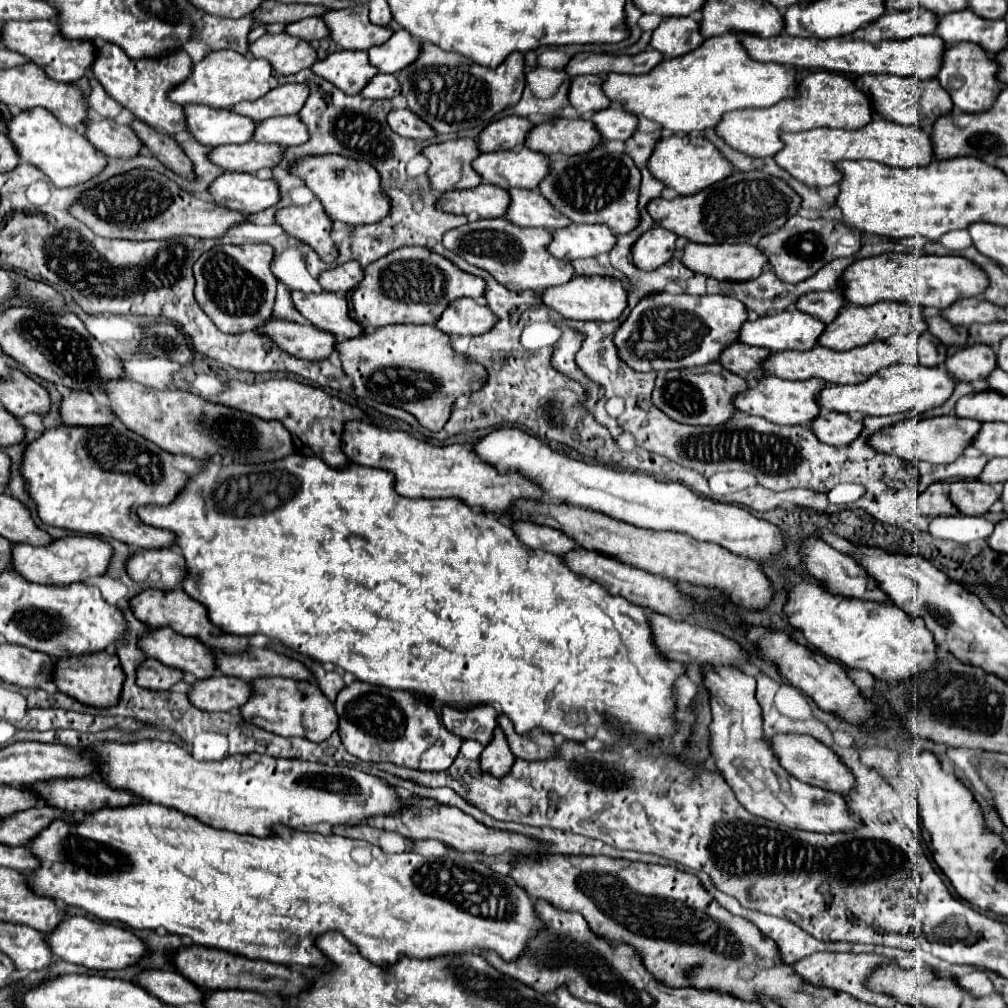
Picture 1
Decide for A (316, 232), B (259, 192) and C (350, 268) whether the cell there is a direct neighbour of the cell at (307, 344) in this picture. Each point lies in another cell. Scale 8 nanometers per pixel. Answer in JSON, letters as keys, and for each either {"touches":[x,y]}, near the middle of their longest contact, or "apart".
{"A":"apart","B":"apart","C":"apart"}

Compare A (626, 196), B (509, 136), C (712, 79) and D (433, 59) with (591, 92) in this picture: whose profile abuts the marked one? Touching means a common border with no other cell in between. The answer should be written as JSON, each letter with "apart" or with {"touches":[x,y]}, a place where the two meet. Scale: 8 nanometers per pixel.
{"A":"apart","B":"apart","C":{"touches":[604,92]},"D":"apart"}

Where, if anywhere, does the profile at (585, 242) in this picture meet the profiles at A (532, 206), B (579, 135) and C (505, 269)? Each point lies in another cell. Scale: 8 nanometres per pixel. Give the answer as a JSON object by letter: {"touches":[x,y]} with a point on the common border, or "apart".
{"A":{"touches":[562,227]},"B":"apart","C":{"touches":[552,253]}}

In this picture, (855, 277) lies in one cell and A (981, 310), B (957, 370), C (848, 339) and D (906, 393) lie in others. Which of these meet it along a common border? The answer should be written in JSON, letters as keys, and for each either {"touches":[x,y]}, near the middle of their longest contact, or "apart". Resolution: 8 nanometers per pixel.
{"A":{"touches":[960,299]},"B":"apart","C":{"touches":[881,301]},"D":"apart"}

